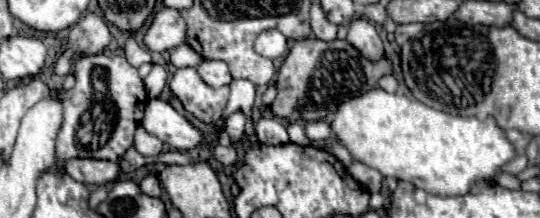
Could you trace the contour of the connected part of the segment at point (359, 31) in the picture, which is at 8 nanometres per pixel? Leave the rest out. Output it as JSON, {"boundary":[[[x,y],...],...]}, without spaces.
{"boundary":[[[354,19],[348,27],[348,37],[346,37],[364,57],[368,59],[380,59],[384,55],[384,45],[382,39],[378,35],[378,31],[374,29],[372,23],[368,23],[366,19]]]}

